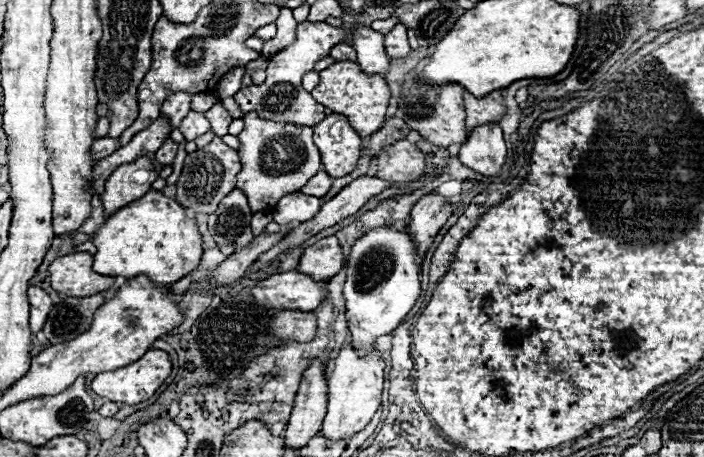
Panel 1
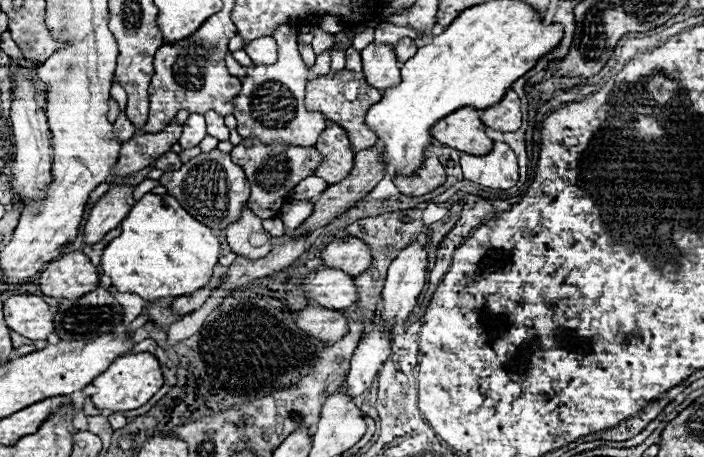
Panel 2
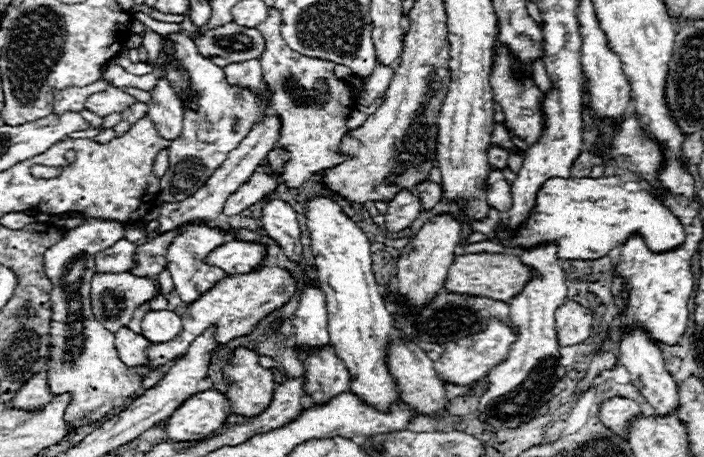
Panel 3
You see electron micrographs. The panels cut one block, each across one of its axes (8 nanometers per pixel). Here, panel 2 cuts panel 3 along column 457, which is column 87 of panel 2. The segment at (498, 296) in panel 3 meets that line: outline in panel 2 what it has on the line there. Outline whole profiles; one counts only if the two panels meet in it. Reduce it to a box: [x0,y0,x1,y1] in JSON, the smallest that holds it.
[40,250,98,300]

